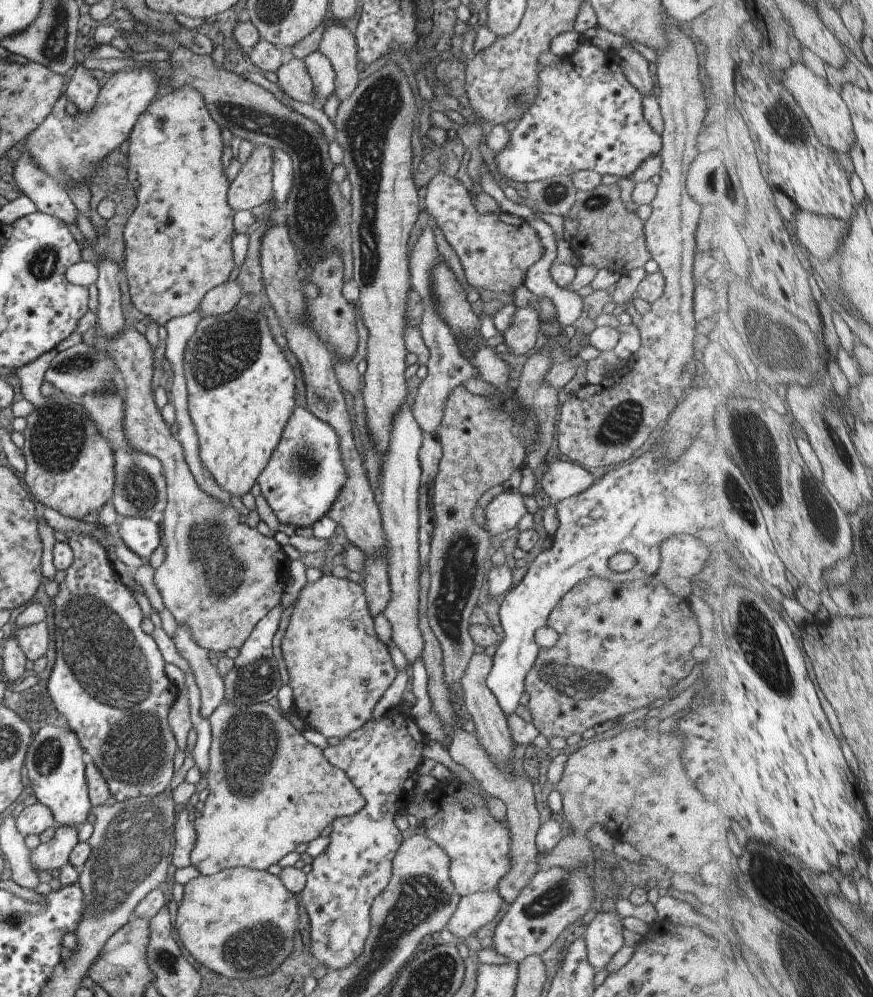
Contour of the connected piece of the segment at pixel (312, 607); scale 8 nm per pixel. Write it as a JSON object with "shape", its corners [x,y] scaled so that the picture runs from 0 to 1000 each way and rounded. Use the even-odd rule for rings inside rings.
{"shape":[[[370,576],[360,586],[346,589],[340,607],[322,643],[322,655],[331,677],[336,710],[342,721],[375,740],[396,740],[425,720],[425,714],[454,677],[444,651],[432,643],[428,620],[423,615],[417,592],[399,581]]]}

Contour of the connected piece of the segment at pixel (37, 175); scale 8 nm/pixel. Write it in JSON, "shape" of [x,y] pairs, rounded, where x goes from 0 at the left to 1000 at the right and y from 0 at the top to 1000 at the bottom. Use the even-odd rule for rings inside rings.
{"shape":[[[25,152],[14,164],[14,178],[19,191],[33,199],[41,212],[86,225],[86,207],[76,193],[56,175],[53,175],[33,154]]]}

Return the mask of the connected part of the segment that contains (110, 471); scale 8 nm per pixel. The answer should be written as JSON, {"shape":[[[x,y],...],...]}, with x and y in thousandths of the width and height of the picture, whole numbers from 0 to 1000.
{"shape":[[[58,351],[17,370],[22,393],[26,400],[38,406],[38,411],[29,418],[31,425],[25,432],[27,441],[23,455],[30,464],[25,482],[32,495],[50,509],[64,512],[81,521],[89,521],[103,514],[111,515],[127,502],[131,487],[131,452],[127,442],[123,442],[115,436],[112,429],[103,421],[103,417],[96,412],[93,404],[86,405],[86,403],[74,401],[70,393],[64,392],[61,392],[57,397],[48,397],[50,373],[57,369],[58,361],[65,355],[65,351]]]}

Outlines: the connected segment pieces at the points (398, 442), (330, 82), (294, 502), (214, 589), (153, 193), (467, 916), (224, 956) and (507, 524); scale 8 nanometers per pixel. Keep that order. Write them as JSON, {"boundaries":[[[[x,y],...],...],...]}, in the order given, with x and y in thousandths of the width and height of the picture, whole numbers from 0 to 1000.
{"boundaries":[[[[465,405],[462,406],[451,416],[449,419],[449,423],[447,426],[447,433],[444,438],[444,447],[442,450],[442,456],[440,457],[440,464],[438,465],[438,477],[436,477],[436,501],[433,504],[433,512],[435,515],[435,522],[436,527],[442,539],[442,546],[444,550],[444,562],[443,562],[443,576],[444,576],[444,584],[447,587],[447,592],[449,595],[448,603],[446,607],[439,612],[439,618],[443,620],[448,627],[448,642],[452,644],[456,648],[457,652],[463,656],[466,663],[471,663],[471,666],[474,660],[483,656],[483,641],[481,640],[477,625],[479,624],[477,611],[478,611],[478,604],[479,604],[479,584],[480,584],[480,572],[482,570],[479,568],[479,547],[478,547],[478,532],[479,532],[479,488],[481,487],[481,468],[479,465],[479,454],[483,445],[483,432],[480,430],[478,423],[472,419],[472,411],[471,408],[467,408]]],[[[364,51],[356,52],[346,59],[357,81],[357,106],[369,110],[377,96],[384,91],[381,70],[377,60]]],[[[338,407],[293,483],[321,526],[349,531],[375,517],[396,480],[386,435],[354,411]]],[[[143,327],[140,330],[139,334],[135,334],[132,338],[128,338],[125,342],[120,340],[118,348],[121,350],[121,355],[129,361],[129,364],[134,367],[136,374],[139,375],[140,381],[142,382],[142,397],[141,397],[141,417],[139,421],[140,433],[142,438],[142,445],[150,451],[156,452],[157,454],[166,454],[168,456],[179,458],[188,470],[188,479],[190,482],[190,508],[187,512],[187,520],[182,525],[183,535],[184,535],[184,544],[189,548],[189,562],[187,565],[176,572],[175,585],[180,593],[182,594],[184,603],[187,604],[188,610],[199,619],[199,622],[208,627],[218,637],[220,644],[223,647],[227,647],[229,650],[233,650],[239,656],[249,656],[250,654],[255,654],[261,650],[276,650],[276,648],[284,642],[285,636],[289,636],[292,628],[297,625],[297,622],[300,622],[306,614],[309,614],[310,610],[314,610],[321,602],[325,590],[328,589],[329,580],[331,579],[331,567],[332,564],[328,560],[326,556],[323,554],[322,546],[323,542],[320,539],[306,540],[306,538],[300,538],[294,534],[293,531],[285,530],[283,526],[276,526],[274,524],[274,516],[271,512],[266,510],[263,506],[257,506],[233,494],[228,487],[225,486],[223,481],[220,479],[220,474],[214,470],[212,466],[208,450],[205,446],[205,443],[200,438],[196,437],[194,434],[194,429],[189,428],[187,421],[183,417],[183,413],[180,412],[180,409],[176,405],[176,397],[173,395],[173,378],[175,377],[174,373],[174,352],[172,351],[172,346],[168,344],[168,341],[164,336],[159,335],[152,327]]],[[[218,87],[198,89],[198,92],[195,94],[173,100],[168,109],[158,117],[158,120],[148,132],[145,140],[148,144],[145,144],[144,158],[147,160],[147,168],[144,181],[155,193],[157,207],[155,207],[151,217],[147,219],[147,223],[142,226],[140,232],[142,261],[139,269],[143,272],[143,277],[145,278],[148,297],[150,298],[152,308],[164,315],[164,317],[168,318],[173,324],[180,327],[188,327],[196,319],[216,316],[226,312],[235,295],[245,288],[257,285],[268,269],[265,242],[269,237],[267,228],[269,212],[261,207],[260,202],[260,193],[263,185],[260,183],[258,173],[255,173],[255,166],[253,166],[255,142],[251,127],[235,111],[228,92],[225,92]]],[[[567,892],[530,899],[512,925],[511,933],[532,943],[565,923],[572,915],[574,902]]],[[[268,870],[246,878],[229,878],[211,888],[210,901],[200,915],[200,931],[210,951],[235,971],[260,982],[290,982],[307,978],[331,958],[342,917],[340,911],[340,902],[324,890],[317,879]]],[[[576,492],[554,511],[556,526],[551,529],[560,538],[586,532],[603,515],[598,497],[591,492]]]]}

